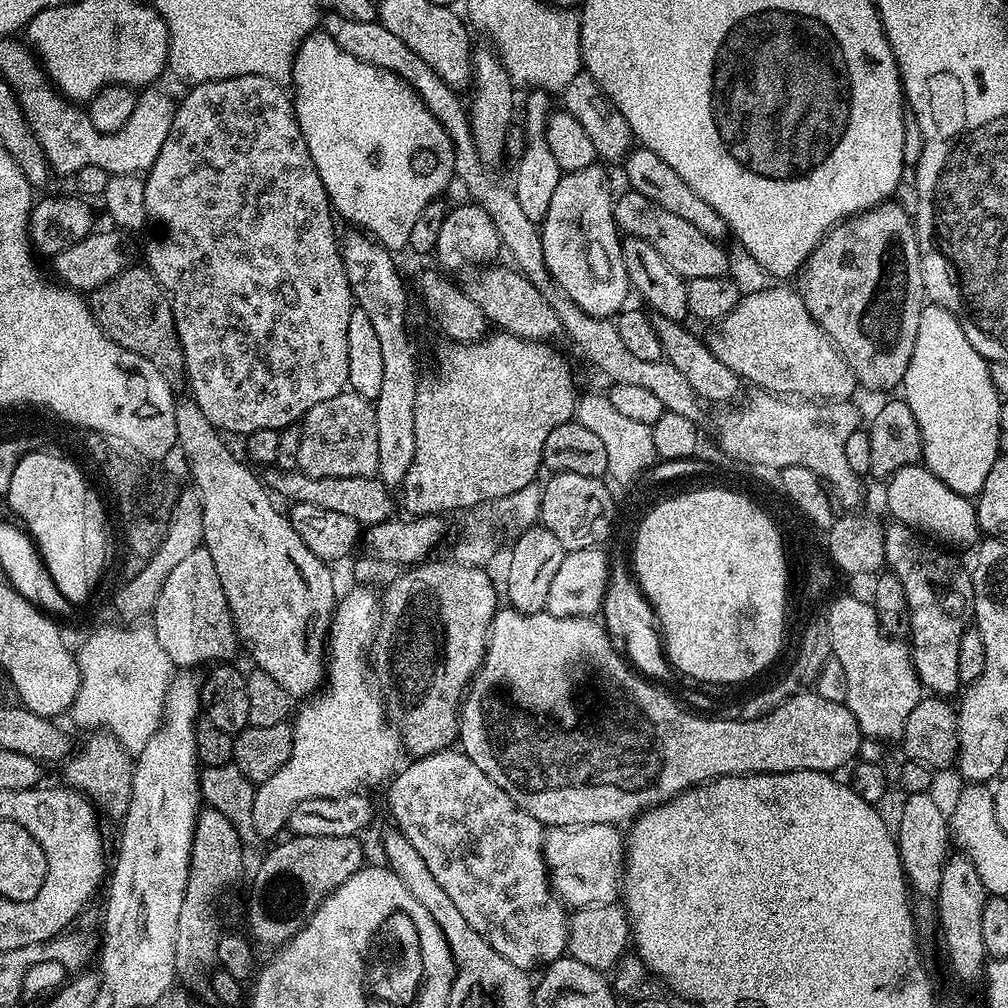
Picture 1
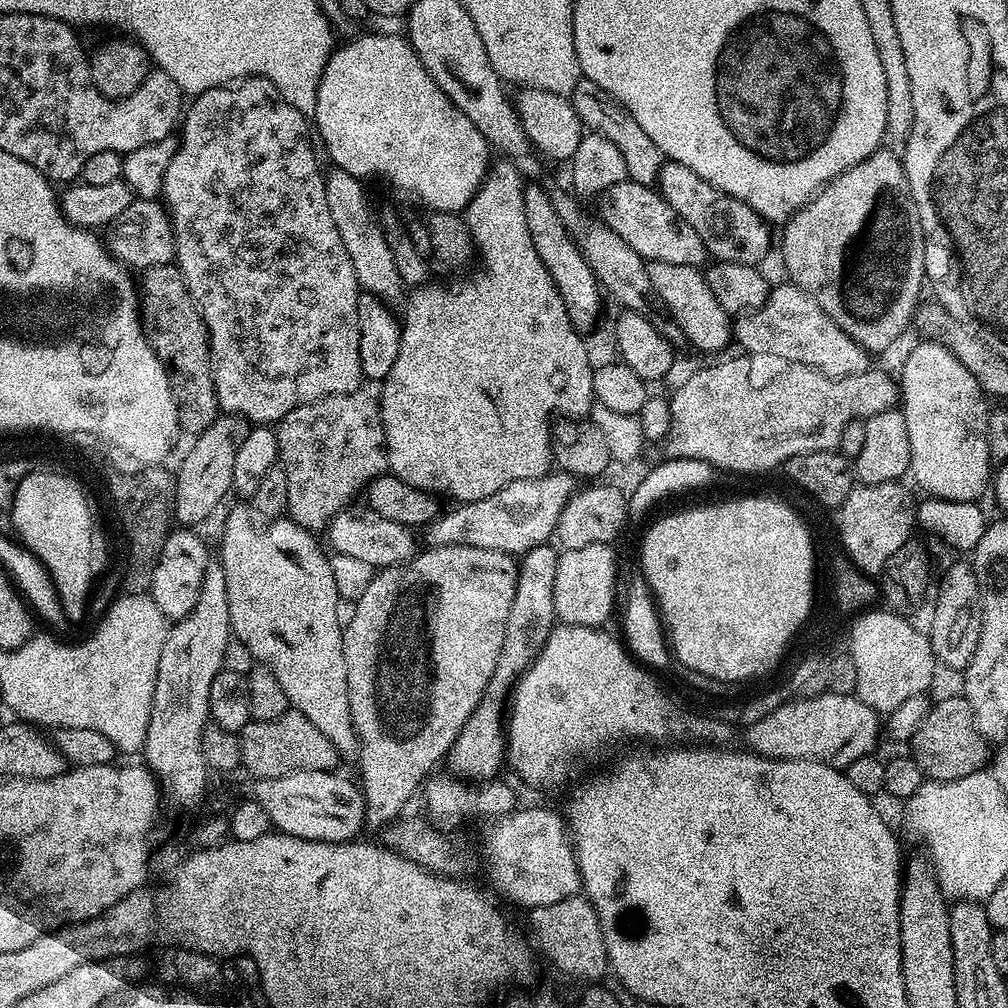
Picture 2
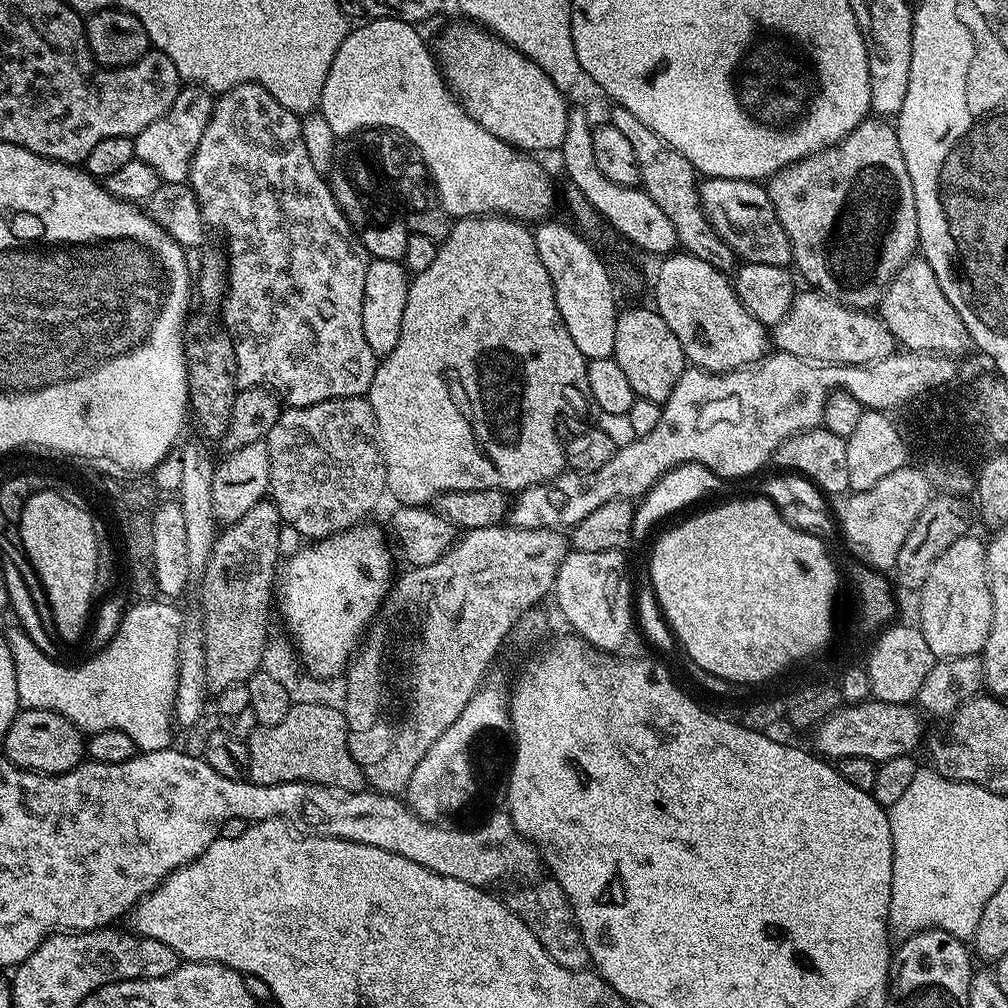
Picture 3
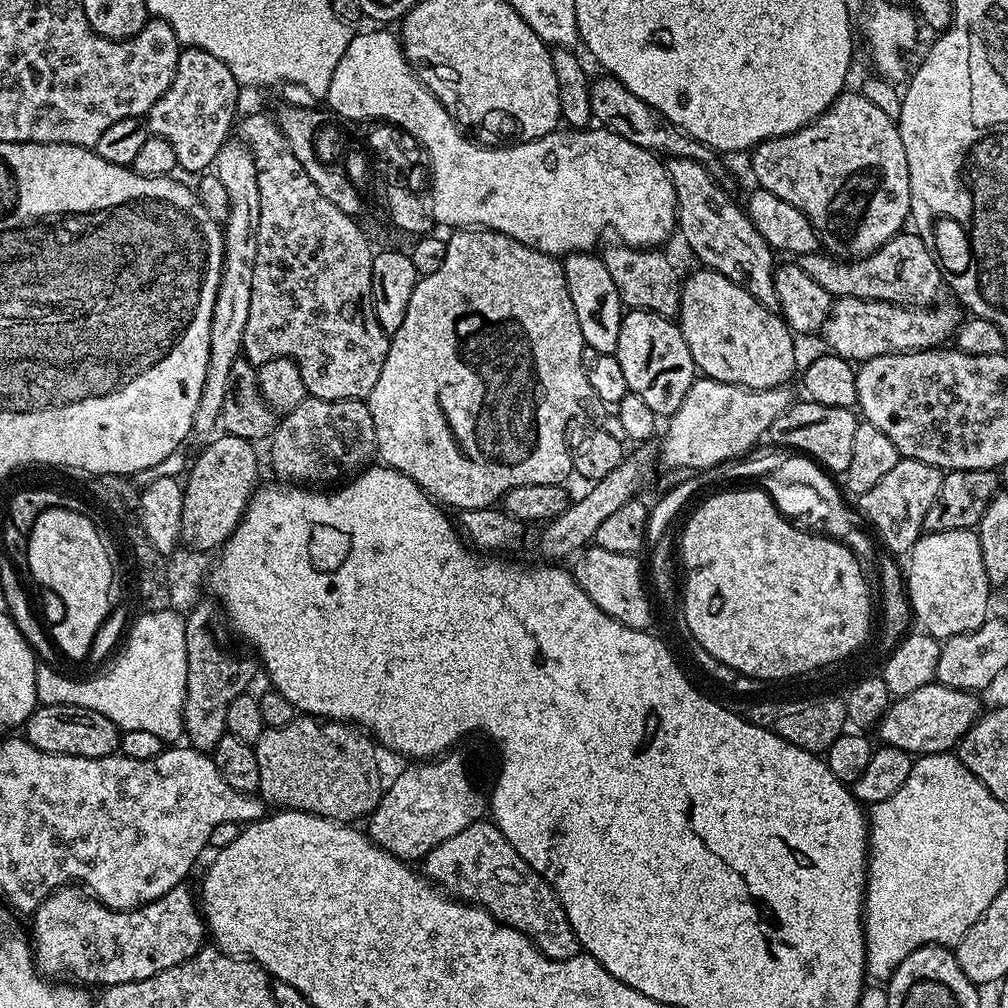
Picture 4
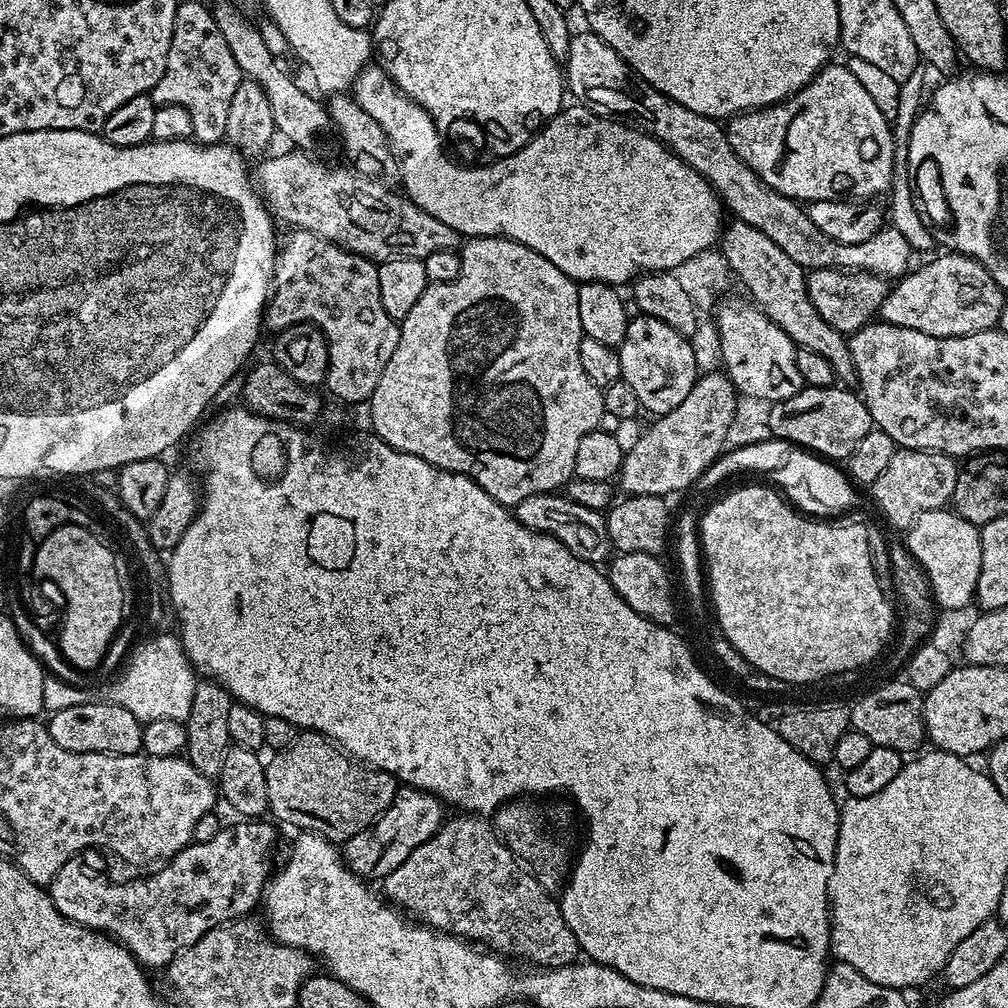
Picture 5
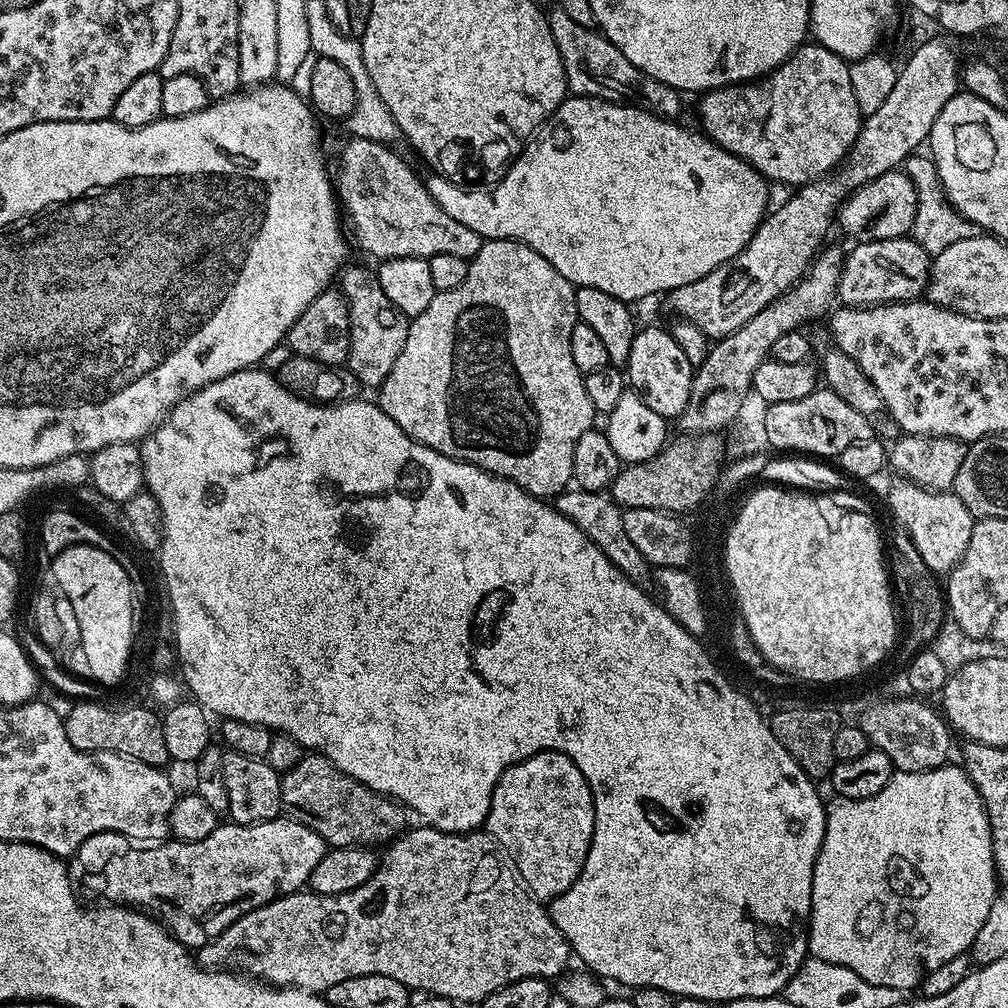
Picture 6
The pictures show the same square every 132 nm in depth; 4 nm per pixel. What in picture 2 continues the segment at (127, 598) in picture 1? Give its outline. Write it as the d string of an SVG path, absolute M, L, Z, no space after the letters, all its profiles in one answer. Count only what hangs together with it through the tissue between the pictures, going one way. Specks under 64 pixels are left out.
M220 414L206 430L202 430L180 460L180 469L175 469L176 510L174 520L180 526L200 526L204 519L219 506L227 492L233 491L234 458L238 446L246 442L250 424L242 416Z

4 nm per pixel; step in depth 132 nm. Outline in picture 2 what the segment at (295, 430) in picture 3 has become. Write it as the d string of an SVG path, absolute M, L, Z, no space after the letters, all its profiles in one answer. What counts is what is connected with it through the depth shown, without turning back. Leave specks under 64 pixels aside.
M357 390L348 392L346 395L324 396L322 399L316 399L312 403L304 403L302 406L295 407L289 414L284 415L277 423L276 440L279 443L277 457L279 465L286 472L287 482L287 504L285 511L289 519L292 519L303 528L307 528L308 531L316 532L318 528L323 529L327 527L329 520L335 517L341 509L349 507L359 493L361 495L369 484L387 471L387 448L385 446L384 427L381 424L379 401L373 395L371 397L364 391Z

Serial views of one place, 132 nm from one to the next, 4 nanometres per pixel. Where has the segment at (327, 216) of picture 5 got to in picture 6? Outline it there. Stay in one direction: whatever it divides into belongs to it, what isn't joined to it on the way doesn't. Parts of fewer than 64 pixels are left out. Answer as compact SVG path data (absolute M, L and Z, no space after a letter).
M349 139L350 142L340 152L340 169L334 172L334 191L343 215L352 223L352 232L364 252L377 256L383 262L399 256L430 257L434 254L458 254L458 258L471 260L478 254L482 237L470 226L462 226L455 218L450 218L438 202L429 194L423 179L412 173L412 168L389 145L373 140Z

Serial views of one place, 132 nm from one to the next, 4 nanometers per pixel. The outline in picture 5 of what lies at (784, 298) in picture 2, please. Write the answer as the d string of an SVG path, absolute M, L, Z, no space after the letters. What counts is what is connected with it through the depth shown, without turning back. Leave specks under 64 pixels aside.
M948 250L945 256L936 256L929 264L920 269L909 271L891 289L882 302L878 316L885 324L897 324L910 330L922 330L934 338L950 338L978 334L987 328L995 328L1000 320L1000 312L1006 307L1006 293L992 280L992 275L985 270L979 260L971 256L961 256L955 250Z

